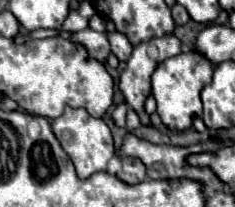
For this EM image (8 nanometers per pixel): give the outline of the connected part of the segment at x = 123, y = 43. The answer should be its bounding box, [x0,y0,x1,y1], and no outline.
[107,31,133,61]

